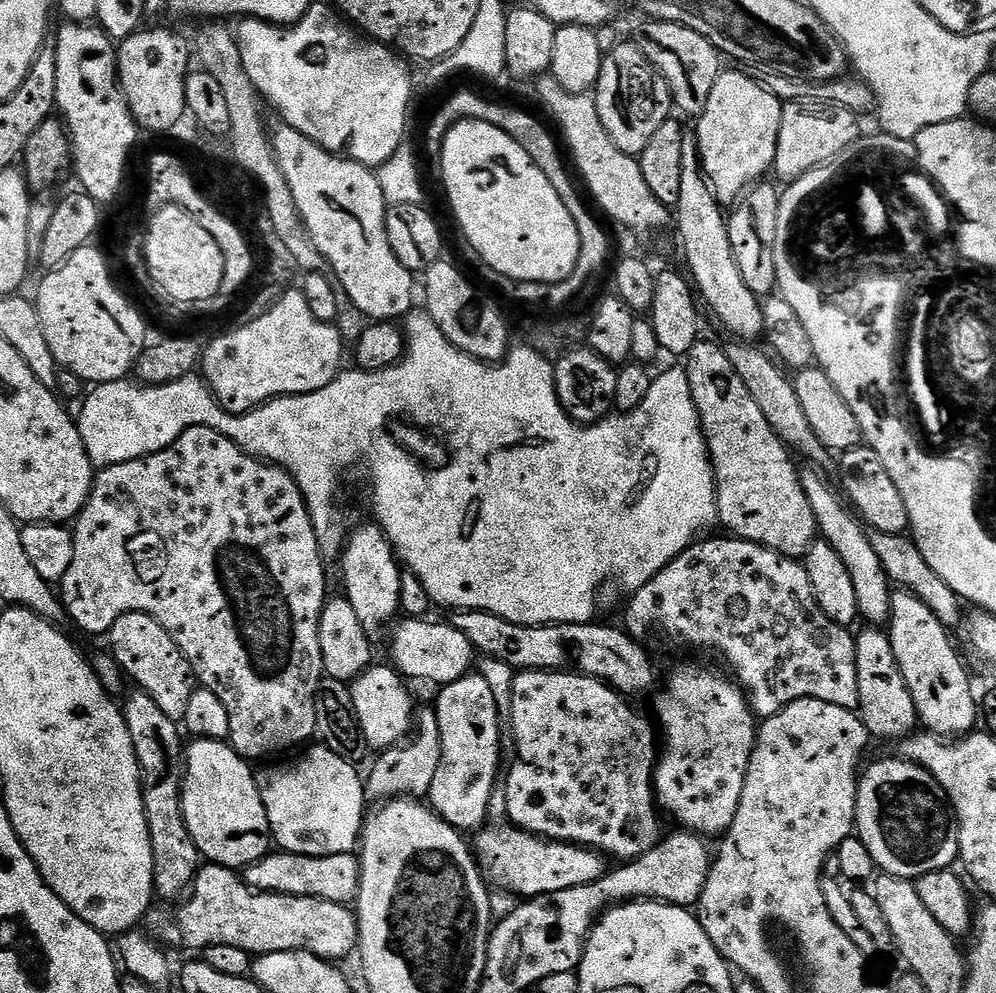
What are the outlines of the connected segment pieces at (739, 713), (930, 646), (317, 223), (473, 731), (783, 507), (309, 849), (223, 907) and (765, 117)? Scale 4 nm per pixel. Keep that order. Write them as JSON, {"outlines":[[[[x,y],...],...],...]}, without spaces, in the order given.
{"outlines":[[[[680,664],[669,674],[664,692],[655,693],[655,723],[662,737],[662,751],[654,773],[656,803],[680,823],[677,825],[681,829],[705,838],[723,837],[734,822],[734,814],[738,814],[738,802],[742,802],[742,786],[746,786],[746,770],[758,731],[758,717],[744,689],[735,679],[725,676],[704,664]]],[[[893,591],[892,614],[888,617],[886,631],[890,646],[894,646],[894,658],[898,658],[898,670],[902,670],[906,686],[910,686],[917,721],[933,736],[969,735],[978,724],[978,696],[972,693],[972,680],[948,637],[951,636],[949,629],[938,622],[934,610],[912,592]]],[[[280,122],[277,125],[277,128],[272,128],[270,132],[272,152],[285,176],[287,186],[290,186],[290,193],[293,194],[294,204],[304,223],[308,239],[324,256],[335,283],[344,288],[350,302],[362,314],[368,316],[369,321],[396,322],[407,317],[414,308],[412,305],[414,274],[409,268],[402,266],[402,262],[394,258],[394,250],[390,250],[386,234],[386,214],[390,205],[384,200],[379,175],[369,165],[326,151],[322,146],[310,142],[310,138],[298,134],[298,130],[294,130],[288,124]]],[[[476,675],[443,685],[440,697],[434,701],[442,758],[426,800],[432,811],[457,830],[476,830],[488,820],[490,794],[498,787],[496,775],[500,772],[500,708],[491,682]]],[[[701,338],[688,352],[683,369],[688,375],[690,394],[700,415],[704,438],[708,442],[712,473],[716,475],[716,510],[719,523],[724,523],[732,531],[729,533],[733,537],[761,544],[783,556],[803,558],[810,546],[816,543],[818,529],[814,510],[810,510],[810,501],[806,498],[806,490],[802,490],[801,469],[796,468],[788,445],[780,441],[778,434],[774,434],[770,422],[766,422],[766,414],[762,414],[758,402],[754,402],[754,397],[750,395],[750,390],[746,390],[742,378],[738,378],[734,362],[730,362],[728,357],[727,347],[723,343],[715,344],[712,340]]],[[[323,746],[309,747],[309,752],[301,751],[297,760],[289,764],[280,764],[277,768],[268,768],[259,773],[260,797],[266,806],[270,818],[270,830],[273,841],[283,851],[302,854],[303,856],[329,856],[330,854],[355,853],[360,843],[360,833],[364,831],[366,811],[366,793],[364,780],[353,761],[338,758],[334,750]]],[[[208,862],[201,867],[195,880],[192,881],[192,887],[186,899],[180,906],[181,908],[173,916],[164,908],[153,907],[146,917],[147,935],[161,945],[173,944],[176,948],[203,950],[210,946],[238,946],[238,950],[246,950],[252,953],[253,957],[278,950],[298,950],[333,962],[340,962],[343,956],[348,956],[351,952],[353,955],[358,948],[356,914],[351,907],[326,902],[322,898],[257,892],[255,888],[248,887],[247,882],[233,869],[223,868],[221,864]]],[[[721,71],[714,90],[710,90],[710,102],[695,121],[694,129],[700,148],[700,166],[708,179],[708,187],[721,205],[739,201],[755,180],[773,171],[783,109],[781,99],[761,81],[759,84],[744,72]]]]}

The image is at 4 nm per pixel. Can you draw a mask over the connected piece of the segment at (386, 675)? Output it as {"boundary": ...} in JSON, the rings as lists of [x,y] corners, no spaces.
{"boundary":[[[373,663],[371,668],[350,684],[354,714],[362,726],[365,745],[371,751],[373,748],[373,753],[376,754],[407,741],[414,728],[414,707],[412,708],[412,696],[408,693],[409,685],[395,667],[385,664]]]}

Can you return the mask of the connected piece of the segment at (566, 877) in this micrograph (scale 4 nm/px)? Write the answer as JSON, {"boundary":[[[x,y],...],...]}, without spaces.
{"boundary":[[[508,822],[489,823],[481,827],[475,836],[474,855],[485,881],[492,886],[500,884],[496,886],[520,898],[545,896],[574,886],[593,884],[606,871],[605,857],[594,849],[543,840],[541,836],[532,836]]]}

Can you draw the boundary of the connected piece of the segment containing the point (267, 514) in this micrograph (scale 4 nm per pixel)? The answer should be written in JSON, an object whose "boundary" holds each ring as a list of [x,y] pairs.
{"boundary":[[[194,426],[177,438],[161,452],[143,456],[130,462],[111,464],[95,473],[92,492],[84,509],[74,521],[74,558],[70,570],[60,580],[58,595],[64,601],[64,611],[69,621],[73,620],[84,632],[103,637],[127,612],[150,614],[178,642],[182,654],[192,667],[193,677],[203,687],[208,688],[226,706],[230,714],[230,734],[228,740],[232,748],[243,760],[257,762],[279,752],[288,752],[307,745],[308,739],[316,736],[316,691],[324,676],[322,646],[320,645],[320,615],[329,599],[328,576],[324,573],[326,557],[320,551],[320,543],[308,513],[302,490],[292,474],[278,464],[251,456],[243,452],[230,438],[218,430],[206,426]]]}

